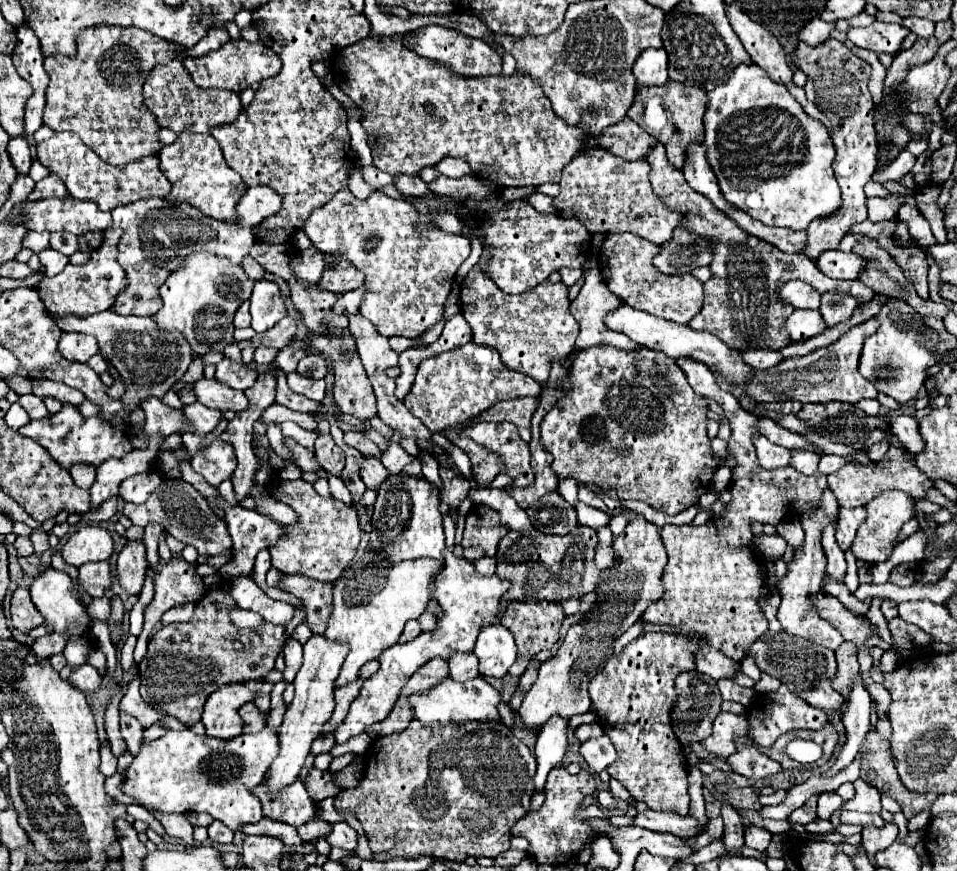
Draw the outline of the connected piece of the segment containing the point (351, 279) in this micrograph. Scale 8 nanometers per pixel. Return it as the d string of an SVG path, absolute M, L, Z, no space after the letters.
M331 257L325 261L327 261L327 265L333 265L333 267L327 267L323 271L323 277L319 281L319 285L323 289L333 291L333 293L347 293L347 291L359 289L363 285L365 275L361 275L361 271L357 271L357 267L353 267L353 263L345 263L343 259L329 263L329 261L333 261Z

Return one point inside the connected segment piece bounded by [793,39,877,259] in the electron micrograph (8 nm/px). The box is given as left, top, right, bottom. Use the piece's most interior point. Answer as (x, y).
(837, 80)

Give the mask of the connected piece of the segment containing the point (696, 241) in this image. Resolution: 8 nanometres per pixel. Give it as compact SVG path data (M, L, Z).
M679 225L673 231L673 239L661 245L659 255L655 255L653 265L665 275L683 275L691 273L695 267L711 263L713 249L707 239L697 237Z

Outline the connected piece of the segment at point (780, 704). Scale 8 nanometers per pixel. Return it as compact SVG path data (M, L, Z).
M785 685L779 687L779 691L761 695L753 701L749 709L749 723L751 723L751 737L757 745L771 747L775 739L789 729L821 729L827 723L827 717L821 709L813 709L809 703L799 699L795 693L791 693Z

